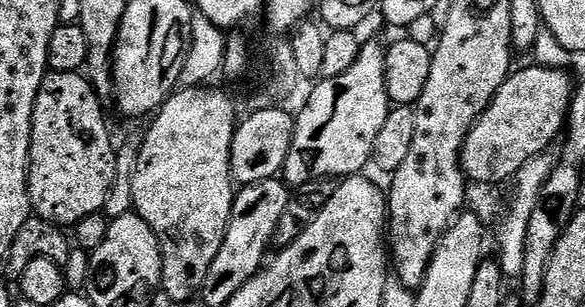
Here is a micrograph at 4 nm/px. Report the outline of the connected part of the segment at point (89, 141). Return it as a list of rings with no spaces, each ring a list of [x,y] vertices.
[[[51,71],[44,77],[31,118],[31,163],[27,167],[27,192],[31,198],[32,212],[38,218],[56,225],[74,225],[85,217],[102,212],[114,181],[116,159],[102,102],[104,100],[92,87],[86,74]]]

